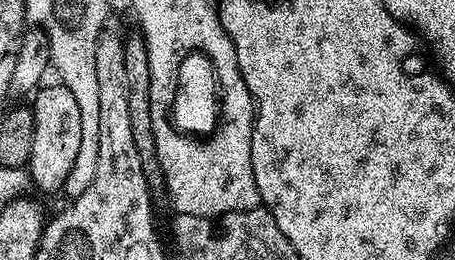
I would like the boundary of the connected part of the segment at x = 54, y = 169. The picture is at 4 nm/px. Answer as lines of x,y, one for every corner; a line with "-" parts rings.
61,83
43,84
33,94
31,111
33,113
32,153
26,169
33,183
44,191
58,191
63,188
64,181
78,157
82,143
82,115
75,96
68,87

